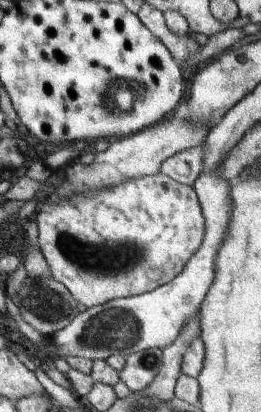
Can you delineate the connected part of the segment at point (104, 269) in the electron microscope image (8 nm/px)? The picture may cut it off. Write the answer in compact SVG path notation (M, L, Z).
M157 171L153 175L139 177L139 179L129 179L129 181L121 183L121 185L115 185L115 187L95 189L95 191L89 191L87 195L83 195L83 197L75 195L69 203L67 203L67 201L59 201L59 203L38 203L36 206L38 208L36 222L39 235L37 235L38 241L35 245L41 253L43 253L51 270L52 277L55 278L55 281L62 283L71 292L71 295L82 309L103 305L117 298L150 292L169 283L185 269L185 265L187 265L187 263L191 261L191 257L197 253L197 249L201 247L203 237L205 237L205 217L194 187L183 185L175 181L175 179L171 179L168 175L163 174L161 171Z

